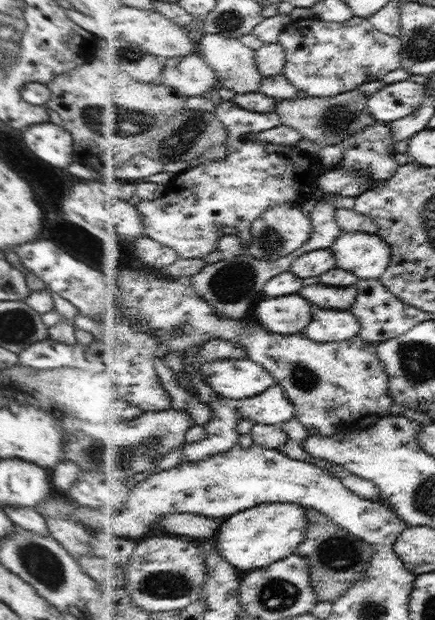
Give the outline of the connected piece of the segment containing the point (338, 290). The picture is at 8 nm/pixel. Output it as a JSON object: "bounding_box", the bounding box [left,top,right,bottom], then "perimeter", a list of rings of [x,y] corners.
{"bounding_box":[301,282,359,310],"perimeter":[[[322,282],[304,287],[301,292],[320,308],[351,310],[359,297],[359,288],[354,286],[330,286]]]}

